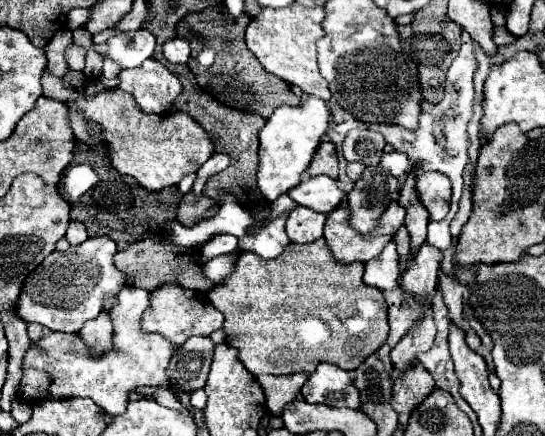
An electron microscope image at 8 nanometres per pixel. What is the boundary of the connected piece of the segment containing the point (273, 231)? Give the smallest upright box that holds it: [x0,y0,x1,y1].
[238,212,290,260]

